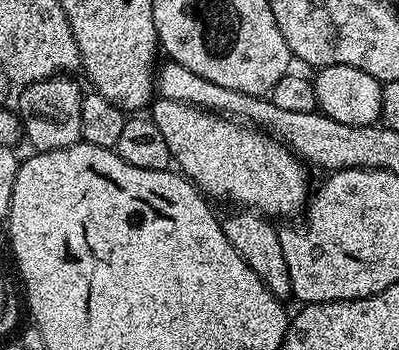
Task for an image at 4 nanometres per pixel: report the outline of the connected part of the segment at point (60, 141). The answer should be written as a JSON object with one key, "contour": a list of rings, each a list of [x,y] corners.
{"contour":[[[67,75],[47,77],[22,90],[21,129],[25,134],[25,141],[40,153],[77,145],[83,136],[83,98],[85,93],[84,90],[79,90],[70,81],[71,79]]]}

